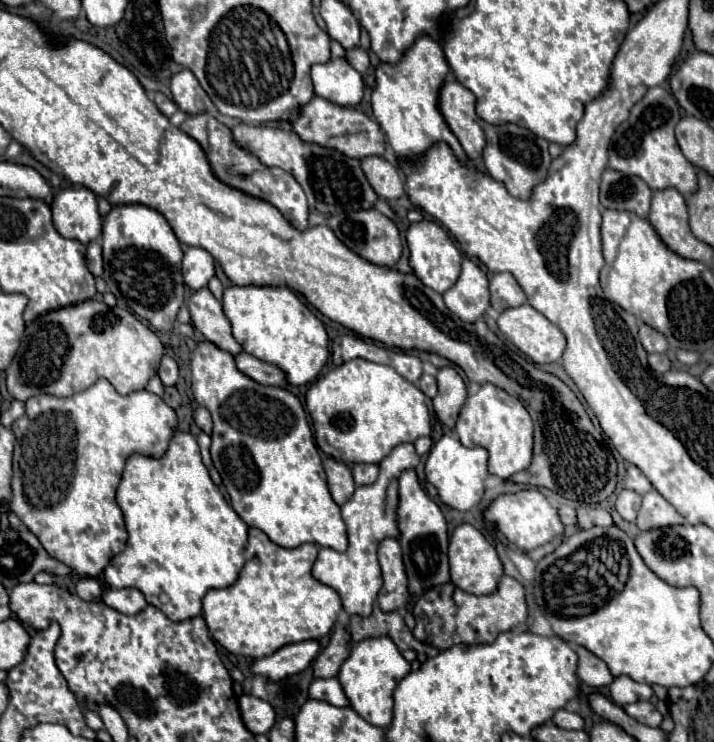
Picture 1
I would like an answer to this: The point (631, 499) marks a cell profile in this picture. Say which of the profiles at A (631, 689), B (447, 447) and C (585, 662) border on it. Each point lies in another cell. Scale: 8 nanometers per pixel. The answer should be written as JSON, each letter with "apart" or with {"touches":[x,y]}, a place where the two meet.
{"A":"apart","B":"apart","C":"apart"}

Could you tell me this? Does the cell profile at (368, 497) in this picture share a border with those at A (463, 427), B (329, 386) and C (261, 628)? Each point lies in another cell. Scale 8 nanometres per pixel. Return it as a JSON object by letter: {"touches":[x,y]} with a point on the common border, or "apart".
{"A":"apart","B":{"touches":[393,449]},"C":{"touches":[324,583]}}

